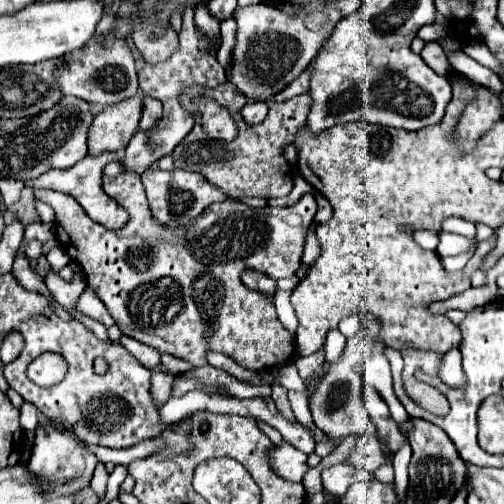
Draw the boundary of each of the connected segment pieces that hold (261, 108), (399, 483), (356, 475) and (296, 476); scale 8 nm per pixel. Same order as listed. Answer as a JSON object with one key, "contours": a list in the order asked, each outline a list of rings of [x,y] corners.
{"contours":[[[[248,101],[244,107],[242,107],[242,117],[248,125],[256,125],[256,123],[262,123],[264,117],[268,113],[268,105],[264,101]]],[[[408,441],[392,457],[392,465],[394,465],[394,473],[396,473],[396,493],[398,493],[398,501],[402,501],[402,503],[404,503],[404,497],[406,497],[406,491],[408,491],[410,457],[412,457],[412,449],[408,447]]],[[[346,461],[344,463],[336,463],[332,467],[326,467],[320,473],[324,491],[328,491],[330,495],[334,495],[336,499],[342,497],[348,491],[350,485],[354,485],[358,481],[364,481],[368,477],[372,477],[372,475],[366,473],[366,471],[362,471],[362,469],[354,469],[354,465],[346,463]]],[[[286,441],[278,447],[272,449],[270,453],[270,465],[272,469],[280,475],[280,477],[286,477],[288,481],[302,481],[306,471],[310,469],[308,467],[308,455],[298,451],[296,447],[288,445]]]]}

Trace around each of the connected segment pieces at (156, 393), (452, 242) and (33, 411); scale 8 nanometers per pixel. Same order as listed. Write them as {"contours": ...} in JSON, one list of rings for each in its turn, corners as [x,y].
{"contours":[[[[154,365],[150,369],[152,373],[152,397],[154,397],[154,403],[158,405],[158,409],[172,397],[170,389],[172,389],[172,383],[174,383],[174,373],[170,373],[166,367],[162,365]]],[[[440,233],[440,243],[438,243],[438,255],[446,257],[446,255],[458,255],[462,251],[466,251],[470,247],[470,241],[464,239],[462,235],[454,235],[454,233]]],[[[24,401],[20,409],[20,425],[24,431],[34,431],[38,427],[38,409],[28,401]]]]}

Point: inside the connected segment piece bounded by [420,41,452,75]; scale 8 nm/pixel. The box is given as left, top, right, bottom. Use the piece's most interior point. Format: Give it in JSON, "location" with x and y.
{"location":[433,55]}

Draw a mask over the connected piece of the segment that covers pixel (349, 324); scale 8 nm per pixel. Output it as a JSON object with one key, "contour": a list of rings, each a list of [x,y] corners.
{"contour":[[[348,315],[348,317],[344,317],[342,323],[338,325],[338,329],[340,329],[340,333],[346,335],[346,337],[356,335],[356,333],[360,331],[360,317],[358,317],[358,315]]]}

